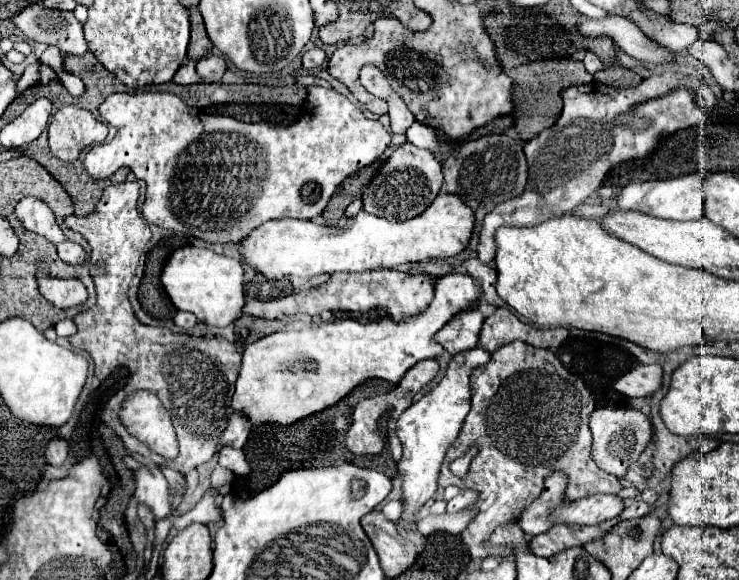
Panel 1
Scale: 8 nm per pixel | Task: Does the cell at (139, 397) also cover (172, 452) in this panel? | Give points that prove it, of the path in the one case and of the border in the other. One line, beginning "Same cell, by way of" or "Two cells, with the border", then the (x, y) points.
Same cell, by way of (154, 425)

